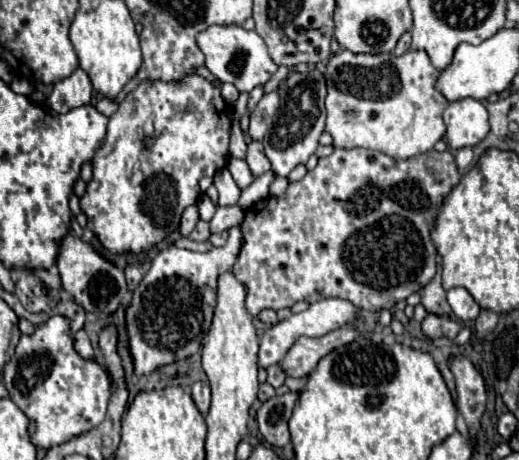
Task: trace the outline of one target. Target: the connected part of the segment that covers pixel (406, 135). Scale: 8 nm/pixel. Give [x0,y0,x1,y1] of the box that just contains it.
[326,51,448,159]

